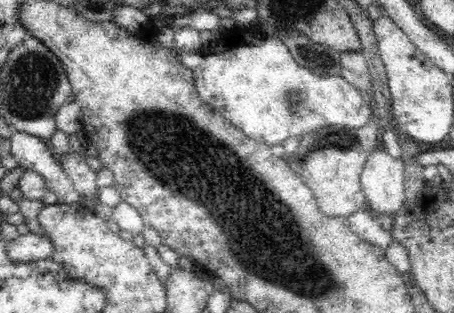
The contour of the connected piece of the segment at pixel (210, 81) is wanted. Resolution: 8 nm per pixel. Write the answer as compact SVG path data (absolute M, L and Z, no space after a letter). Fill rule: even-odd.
M273 37L255 39L251 41L251 45L230 45L221 53L212 51L211 55L205 55L203 63L194 69L193 79L199 98L215 115L222 115L247 137L271 147L283 146L287 137L300 138L319 128L336 126L337 129L359 129L365 127L373 115L368 100L363 99L363 94L352 83L341 75L322 76L301 67L287 46Z

